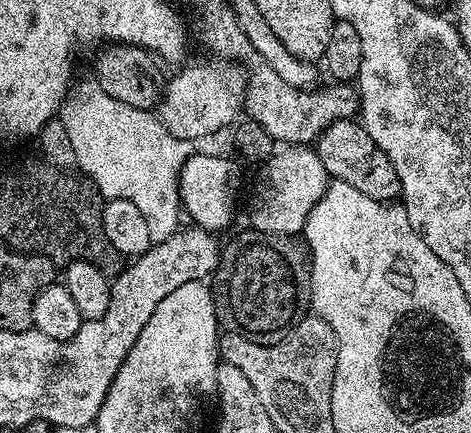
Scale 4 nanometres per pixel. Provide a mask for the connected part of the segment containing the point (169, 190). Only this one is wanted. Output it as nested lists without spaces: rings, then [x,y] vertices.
[[[79,80],[71,88],[60,110],[64,131],[68,131],[72,151],[76,151],[75,166],[93,180],[94,186],[102,192],[103,198],[123,197],[136,203],[140,215],[144,215],[148,223],[151,242],[157,243],[168,239],[178,232],[180,228],[178,216],[182,217],[184,213],[181,193],[178,190],[178,177],[185,161],[192,154],[191,142],[172,135],[172,131],[168,131],[168,127],[164,127],[162,120],[151,110],[128,107],[128,103],[120,103],[120,99],[112,99],[108,91],[98,86],[97,80],[89,80],[82,82]]]

